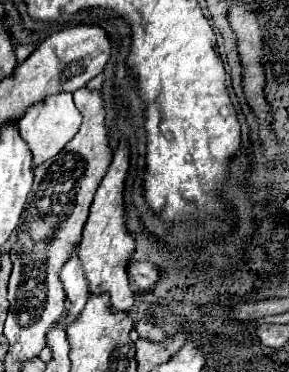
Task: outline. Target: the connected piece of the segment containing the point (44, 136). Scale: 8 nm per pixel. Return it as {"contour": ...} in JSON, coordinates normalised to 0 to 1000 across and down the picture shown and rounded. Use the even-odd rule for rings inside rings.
{"contour":[[[215,250],[215,255],[180,255],[159,261],[152,272],[125,277],[118,288],[97,288],[97,298],[76,309],[76,320],[62,325],[62,347],[76,374],[90,374],[104,406],[111,406],[111,438],[118,449],[131,449],[138,438],[152,438],[159,427],[187,422],[194,411],[215,406],[215,395],[249,374],[249,363],[270,352],[284,325],[277,298],[263,293],[249,255]]]}

